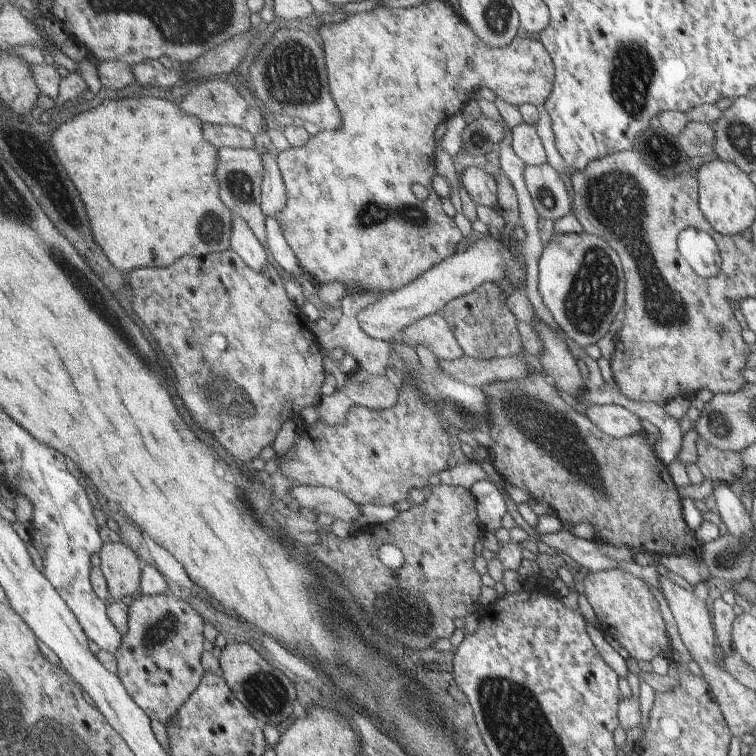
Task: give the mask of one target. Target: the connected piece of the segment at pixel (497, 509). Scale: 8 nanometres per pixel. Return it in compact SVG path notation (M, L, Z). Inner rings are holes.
M489 480L477 481L469 490L476 497L477 514L488 533L489 540L495 530L501 528L501 516L506 512L504 498Z

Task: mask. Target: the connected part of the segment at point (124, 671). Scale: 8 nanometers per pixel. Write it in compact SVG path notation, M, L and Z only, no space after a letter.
M145 595L132 601L128 612L128 631L123 635L122 643L115 652L118 660L118 675L129 691L130 697L151 717L164 723L187 700L189 693L197 686L203 669L199 655L203 650L203 621L197 612L171 596Z

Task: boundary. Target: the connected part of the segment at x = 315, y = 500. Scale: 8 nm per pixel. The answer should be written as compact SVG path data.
M293 485L288 492L293 502L297 502L300 508L309 508L315 514L327 512L333 519L339 518L345 522L352 522L358 513L355 503L329 487Z

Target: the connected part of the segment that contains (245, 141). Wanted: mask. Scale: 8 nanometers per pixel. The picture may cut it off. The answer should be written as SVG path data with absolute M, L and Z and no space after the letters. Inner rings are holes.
M203 124L203 137L220 149L253 149L251 133L234 125Z

